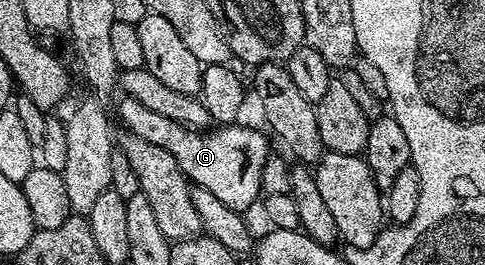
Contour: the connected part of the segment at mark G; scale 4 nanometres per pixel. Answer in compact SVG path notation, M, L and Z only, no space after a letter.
M124 96L119 105L119 121L128 133L162 147L177 159L181 171L192 185L205 187L205 191L217 195L225 207L233 207L247 211L251 204L260 200L261 167L265 167L265 159L269 155L267 149L268 134L262 128L250 129L244 123L232 123L210 131L190 129L181 123L173 123L165 115L157 115L157 111L149 111L149 107L141 107L137 99Z

